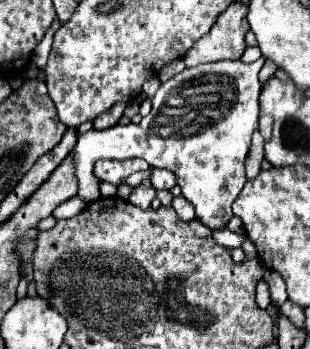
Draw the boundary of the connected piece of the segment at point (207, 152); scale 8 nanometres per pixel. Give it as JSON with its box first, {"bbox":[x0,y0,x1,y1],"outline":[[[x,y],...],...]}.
{"bbox":[74,57,264,229],"outline":[[[260,57],[254,63],[242,61],[214,61],[198,67],[186,67],[182,73],[164,81],[156,95],[152,97],[152,111],[140,121],[140,125],[114,125],[110,129],[90,129],[78,137],[74,149],[74,165],[78,177],[78,197],[94,201],[100,195],[96,177],[92,173],[94,163],[100,159],[144,159],[150,167],[168,169],[176,175],[176,181],[182,189],[182,195],[194,205],[196,219],[210,229],[226,229],[232,219],[232,203],[246,183],[244,159],[250,149],[252,133],[258,129],[258,95],[260,81],[258,71],[262,69],[264,59]]]}

